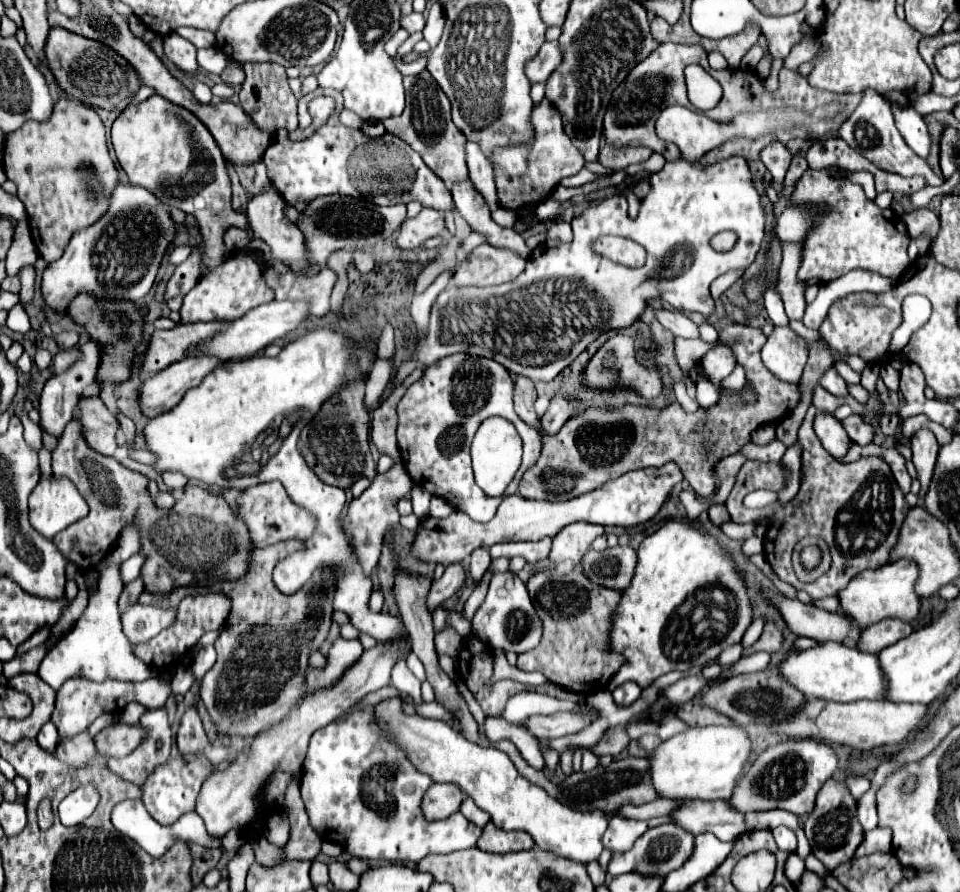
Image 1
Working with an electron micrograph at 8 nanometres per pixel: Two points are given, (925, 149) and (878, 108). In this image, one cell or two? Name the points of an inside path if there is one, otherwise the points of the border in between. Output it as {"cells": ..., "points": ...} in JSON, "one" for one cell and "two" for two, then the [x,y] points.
{"cells":"two","points":[[891,104],[895,125],[903,136],[905,143],[919,157],[927,160]]}

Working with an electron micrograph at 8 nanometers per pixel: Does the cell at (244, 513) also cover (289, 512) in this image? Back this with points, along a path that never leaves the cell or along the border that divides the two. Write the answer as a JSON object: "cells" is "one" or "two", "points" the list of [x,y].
{"cells":"one","points":[[266,512]]}

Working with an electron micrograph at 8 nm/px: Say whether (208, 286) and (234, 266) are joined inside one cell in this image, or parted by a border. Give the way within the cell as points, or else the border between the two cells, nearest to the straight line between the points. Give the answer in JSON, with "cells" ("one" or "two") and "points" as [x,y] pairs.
{"cells":"one","points":[[218,273]]}

